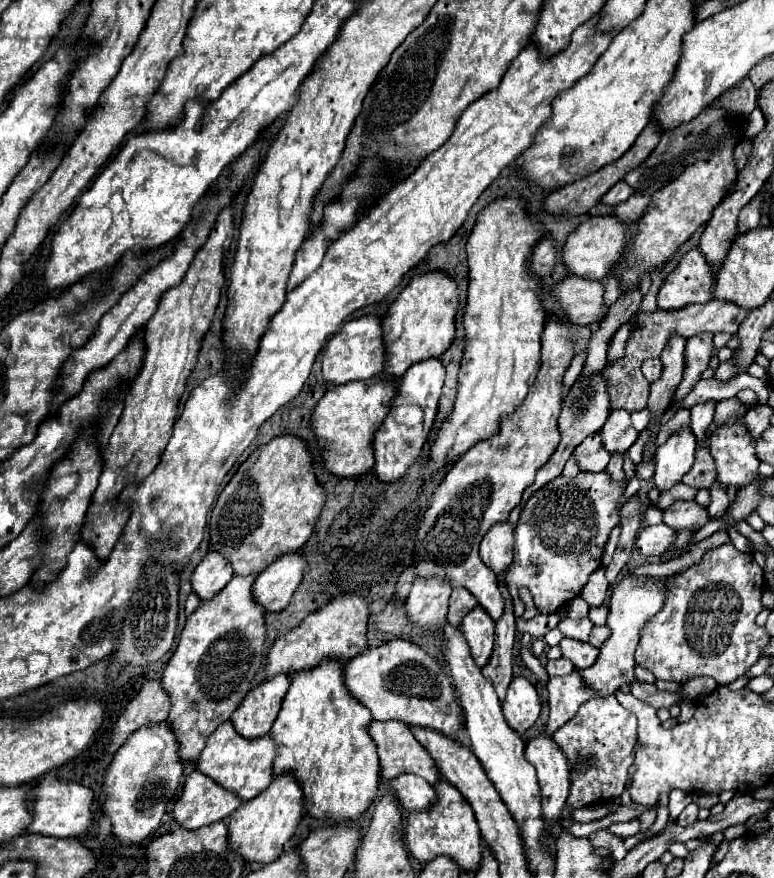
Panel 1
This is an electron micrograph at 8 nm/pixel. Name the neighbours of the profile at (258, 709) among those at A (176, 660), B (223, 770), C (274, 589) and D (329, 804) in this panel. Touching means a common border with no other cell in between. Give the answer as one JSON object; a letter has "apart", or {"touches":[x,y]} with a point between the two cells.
{"A":{"touches":[239,703]},"B":{"touches":[242,735]},"C":"apart","D":{"touches":[280,706]}}

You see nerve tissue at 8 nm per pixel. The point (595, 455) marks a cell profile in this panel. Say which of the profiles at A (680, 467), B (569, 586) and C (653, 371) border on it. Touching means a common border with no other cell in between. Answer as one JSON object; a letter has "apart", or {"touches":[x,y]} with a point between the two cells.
{"A":"apart","B":{"touches":[591,471]},"C":"apart"}

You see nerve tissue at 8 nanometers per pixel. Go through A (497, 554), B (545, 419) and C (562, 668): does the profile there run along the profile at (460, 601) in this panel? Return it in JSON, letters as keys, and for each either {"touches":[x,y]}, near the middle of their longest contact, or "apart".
{"A":"apart","B":{"touches":[468,591]},"C":"apart"}

